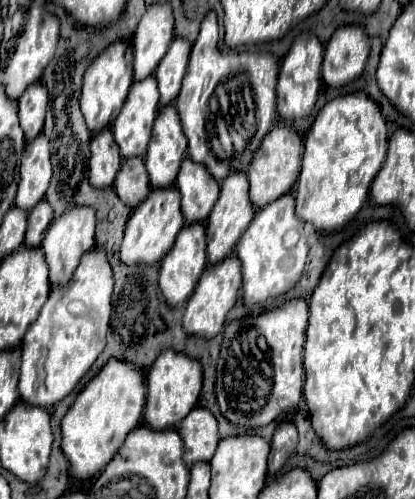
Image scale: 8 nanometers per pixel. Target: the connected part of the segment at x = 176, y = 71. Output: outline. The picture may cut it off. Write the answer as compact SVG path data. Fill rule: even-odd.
M175 37L173 45L169 45L169 53L165 53L165 61L157 67L157 83L159 83L159 93L161 93L161 107L171 103L181 89L183 75L187 71L189 63L189 53L191 53L191 43L185 37Z

